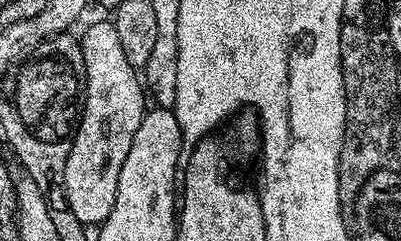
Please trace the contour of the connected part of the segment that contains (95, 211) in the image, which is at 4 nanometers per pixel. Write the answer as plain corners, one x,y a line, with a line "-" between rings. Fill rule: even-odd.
115,22
90,24
84,36
79,36
78,46
86,65
82,110
72,137
62,186
68,198
67,210
72,211
82,224
99,225
110,217
110,209
114,209
122,161
126,161
134,133
138,133
138,125
142,125
144,120
146,91
137,68
126,61
126,52
118,42

